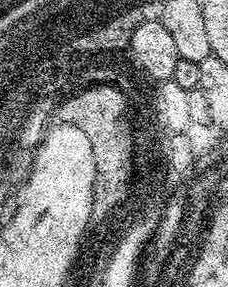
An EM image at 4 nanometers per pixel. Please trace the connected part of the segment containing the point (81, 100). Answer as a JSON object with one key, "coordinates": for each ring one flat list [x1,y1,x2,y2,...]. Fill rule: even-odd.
{"coordinates":[[92,89,92,93,84,93,84,97,76,97,76,101,59,106,64,117,71,119,73,125,79,125,86,134,86,141,94,154,95,178,90,184,90,205,96,209,96,213,104,213,104,209,112,209,112,205,124,197,124,189,128,189,128,125,124,125,124,100,119,92,112,93,112,89]]}

